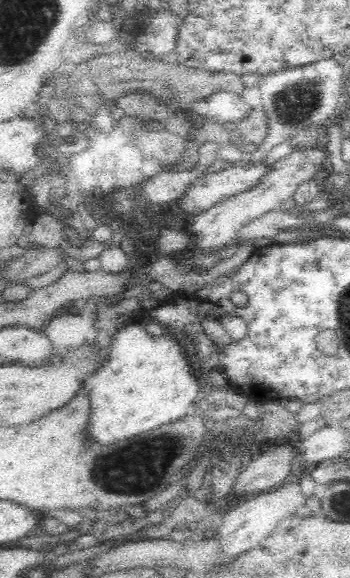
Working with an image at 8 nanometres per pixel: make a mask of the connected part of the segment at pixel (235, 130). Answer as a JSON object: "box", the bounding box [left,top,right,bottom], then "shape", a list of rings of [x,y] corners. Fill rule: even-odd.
{"box":[226,101,266,151],"shape":[[[254,101],[246,116],[242,116],[226,132],[229,143],[238,151],[256,149],[264,140],[266,134],[266,119],[260,105]]]}

